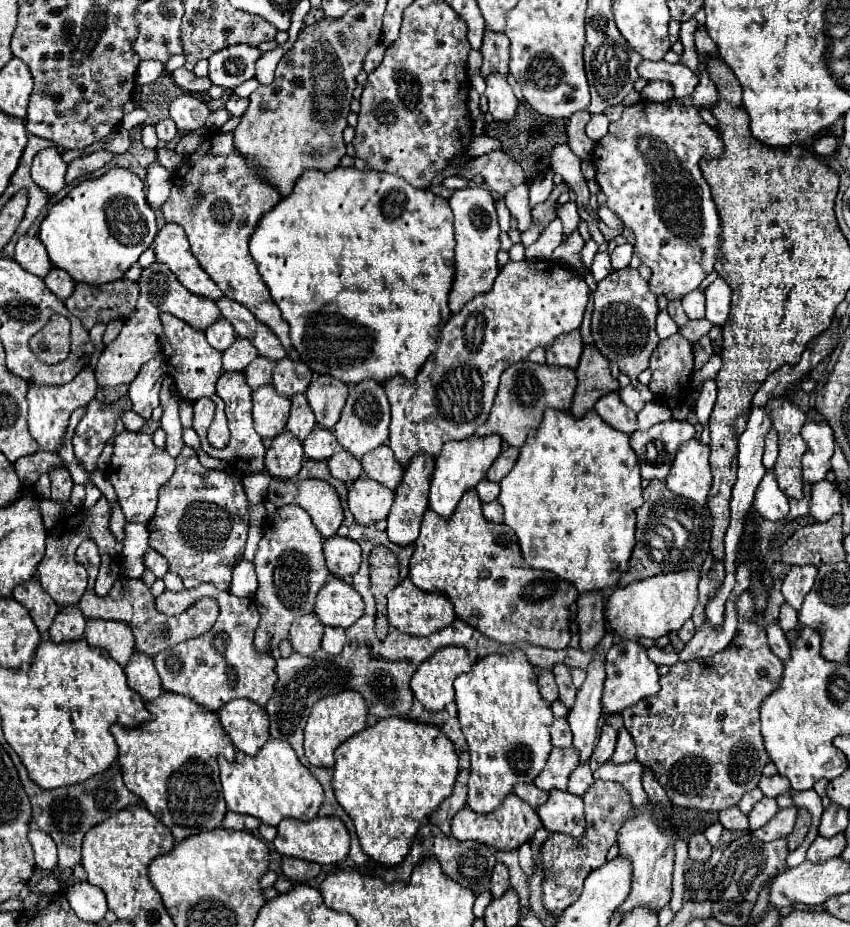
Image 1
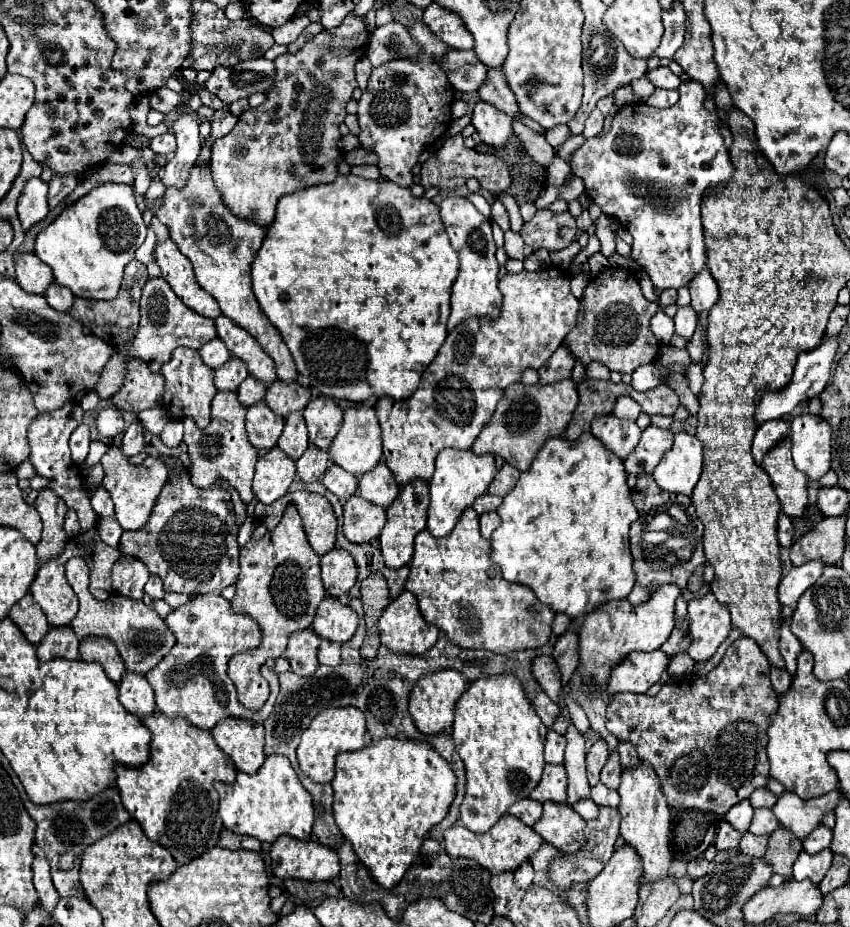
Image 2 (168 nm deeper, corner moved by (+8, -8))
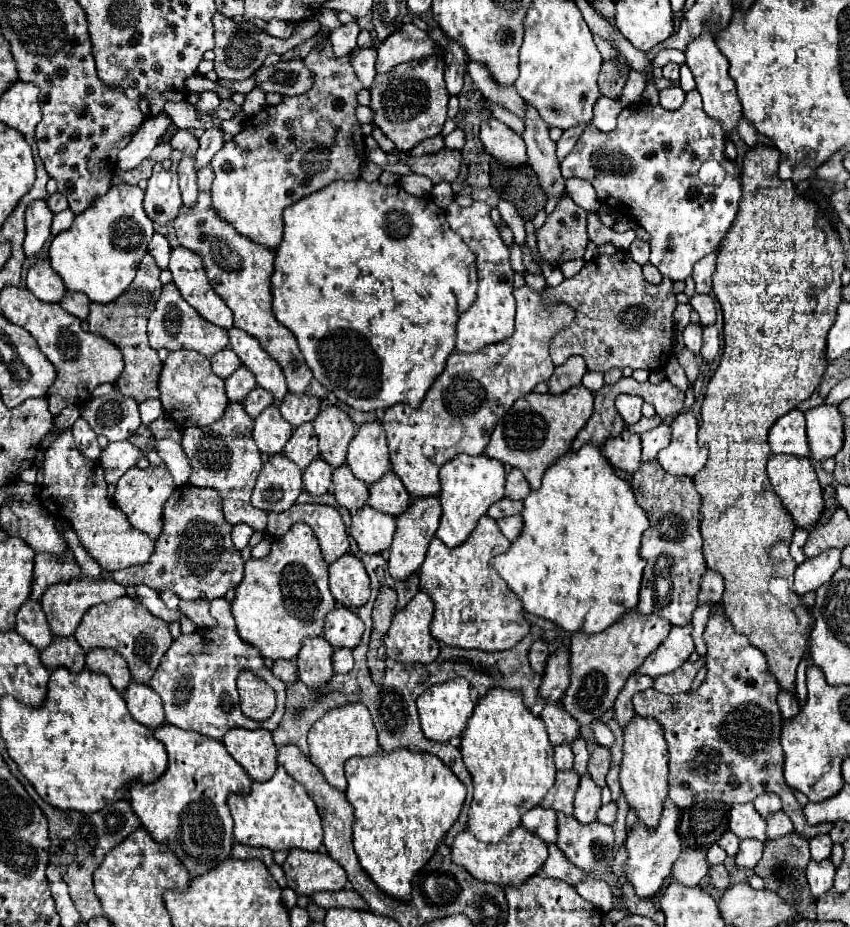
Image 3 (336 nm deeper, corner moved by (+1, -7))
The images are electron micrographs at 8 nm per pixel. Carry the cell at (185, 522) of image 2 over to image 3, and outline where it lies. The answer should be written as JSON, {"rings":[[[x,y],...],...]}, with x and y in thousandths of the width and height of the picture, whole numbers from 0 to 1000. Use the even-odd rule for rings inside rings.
{"rings":[[[214,523],[195,543],[193,571],[172,609],[125,616],[113,609],[106,599],[101,599],[85,569],[75,573],[75,581],[80,584],[96,618],[108,625],[134,625],[144,631],[174,631],[186,640],[200,635],[216,648],[252,648],[264,644],[268,635],[275,635],[285,627],[285,599],[273,586],[271,573],[271,564],[261,560],[261,543],[254,530]],[[219,528],[224,528],[224,538],[219,536]]]}

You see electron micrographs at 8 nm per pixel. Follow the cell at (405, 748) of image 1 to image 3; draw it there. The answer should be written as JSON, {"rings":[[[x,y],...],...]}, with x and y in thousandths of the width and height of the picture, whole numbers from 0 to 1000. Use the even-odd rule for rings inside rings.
{"rings":[[[482,808],[435,817],[414,817],[407,821],[407,840],[407,860],[419,879],[416,916],[426,937],[456,968],[482,972],[485,948],[506,929],[525,896],[536,888],[548,862],[548,849],[515,817]]]}

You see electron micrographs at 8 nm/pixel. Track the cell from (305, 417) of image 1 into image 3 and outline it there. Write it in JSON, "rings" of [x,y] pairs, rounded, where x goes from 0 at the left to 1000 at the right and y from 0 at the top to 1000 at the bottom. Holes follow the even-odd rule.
{"rings":[[[358,456],[355,461],[348,461],[332,489],[339,495],[344,495],[353,506],[362,504],[374,493],[374,474],[369,469],[367,456]]]}

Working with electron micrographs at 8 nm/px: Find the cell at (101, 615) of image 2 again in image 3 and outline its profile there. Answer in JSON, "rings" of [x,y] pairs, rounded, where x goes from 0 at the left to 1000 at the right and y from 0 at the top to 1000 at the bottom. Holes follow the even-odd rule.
{"rings":[[[141,644],[129,650],[115,650],[106,655],[94,672],[94,676],[87,683],[89,691],[99,702],[106,700],[134,700],[139,702],[155,726],[155,732],[162,737],[172,737],[179,732],[184,720],[188,717],[188,711],[202,696],[202,685],[198,681],[198,672],[181,666],[165,648],[153,644]]]}

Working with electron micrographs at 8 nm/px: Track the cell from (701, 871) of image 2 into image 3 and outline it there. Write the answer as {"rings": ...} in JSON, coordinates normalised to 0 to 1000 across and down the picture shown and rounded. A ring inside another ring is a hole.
{"rings":[[[838,933],[835,948],[842,959],[856,959],[856,955],[859,955],[859,946],[856,946],[856,940],[852,933]]]}

